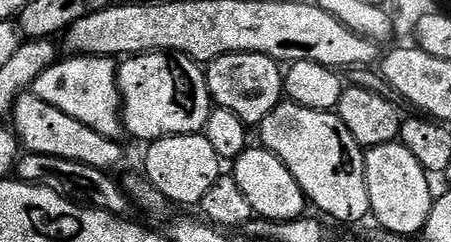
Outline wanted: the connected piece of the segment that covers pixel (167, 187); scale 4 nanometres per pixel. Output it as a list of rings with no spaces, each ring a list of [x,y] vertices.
[[[189,133],[183,137],[162,137],[153,142],[146,153],[144,175],[175,206],[197,206],[208,195],[208,187],[223,176],[224,162],[212,151],[212,143],[204,135]]]

